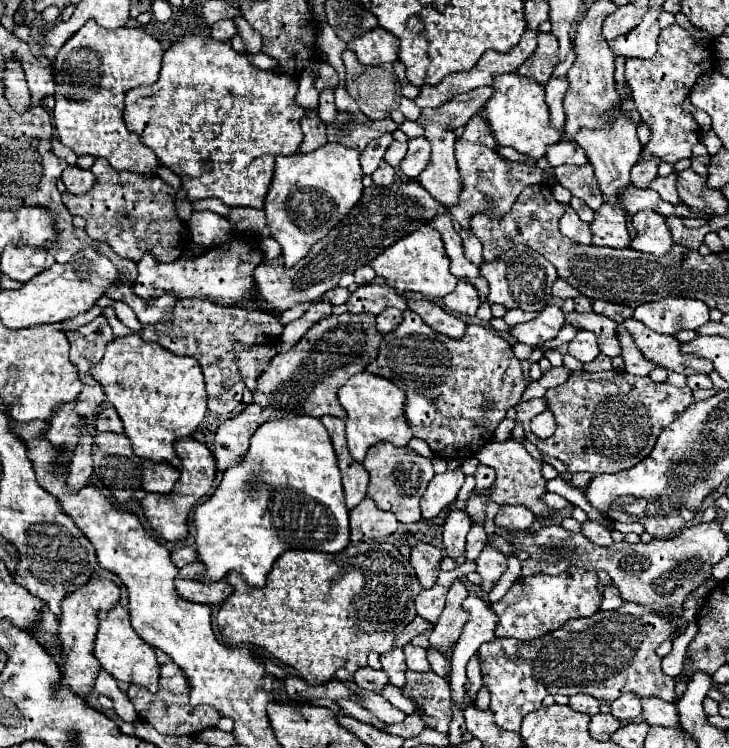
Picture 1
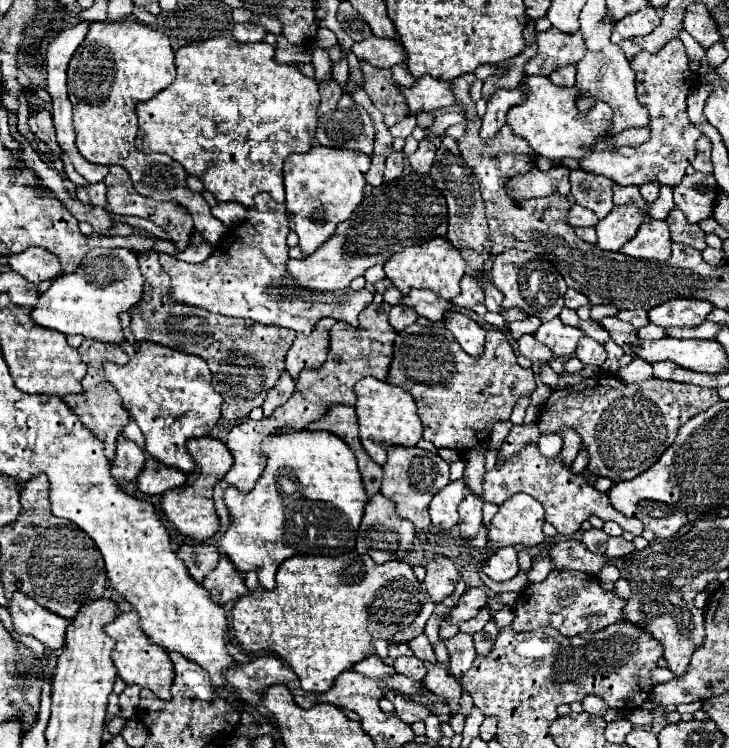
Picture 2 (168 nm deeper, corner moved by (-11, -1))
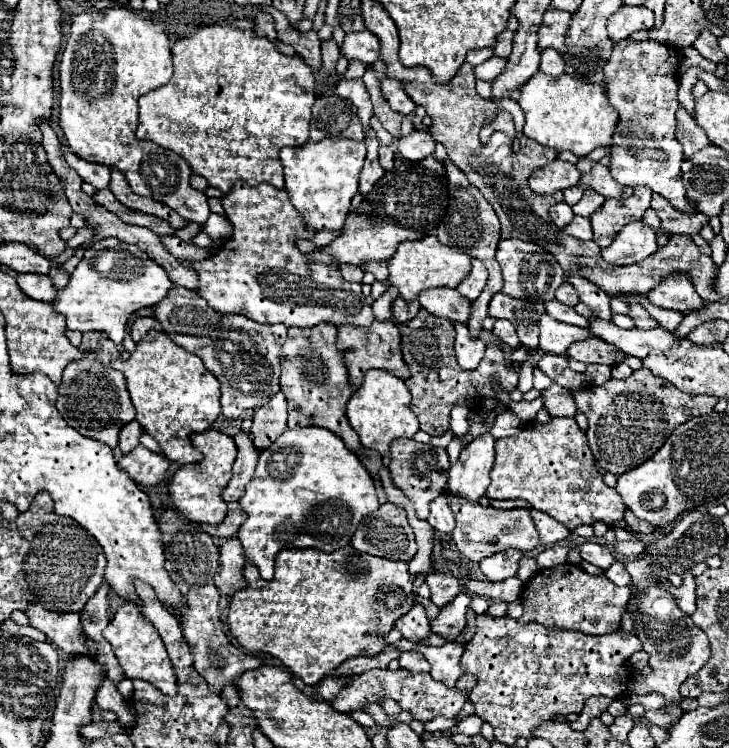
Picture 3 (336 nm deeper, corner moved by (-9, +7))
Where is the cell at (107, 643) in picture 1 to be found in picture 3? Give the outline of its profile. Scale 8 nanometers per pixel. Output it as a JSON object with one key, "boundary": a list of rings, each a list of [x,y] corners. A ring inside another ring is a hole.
{"boundary":[[[128,602],[128,604],[120,606],[102,634],[112,644],[112,650],[128,678],[146,680],[146,682],[154,684],[166,696],[176,694],[176,676],[172,670],[172,662],[166,654],[166,648],[160,640],[160,634],[156,632],[156,628],[150,622],[144,620],[144,616],[136,604]]]}

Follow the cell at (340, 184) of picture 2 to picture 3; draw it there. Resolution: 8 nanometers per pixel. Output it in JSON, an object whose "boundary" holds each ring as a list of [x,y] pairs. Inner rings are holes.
{"boundary":[[[324,138],[320,142],[308,140],[304,146],[282,148],[280,162],[284,166],[286,192],[294,208],[302,214],[306,228],[340,230],[350,210],[350,200],[358,192],[358,176],[364,166],[366,146],[364,142],[344,138]]]}

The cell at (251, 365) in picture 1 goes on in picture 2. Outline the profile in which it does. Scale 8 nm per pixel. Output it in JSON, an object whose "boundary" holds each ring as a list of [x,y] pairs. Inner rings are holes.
{"boundary":[[[284,372],[284,374],[280,376],[276,388],[272,388],[272,390],[268,392],[268,398],[266,398],[264,406],[262,406],[262,410],[264,410],[264,418],[268,418],[268,416],[278,408],[278,406],[286,404],[286,402],[290,400],[292,392],[294,392],[294,382],[292,382],[290,374]]]}

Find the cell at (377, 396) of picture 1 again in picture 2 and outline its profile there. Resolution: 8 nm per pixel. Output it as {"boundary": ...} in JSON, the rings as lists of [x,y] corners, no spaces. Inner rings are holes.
{"boundary":[[[362,378],[356,384],[356,396],[360,442],[364,450],[370,454],[370,458],[380,466],[386,462],[388,446],[416,446],[416,442],[422,438],[422,422],[416,414],[414,398],[406,390],[388,382],[380,382],[376,378]]]}

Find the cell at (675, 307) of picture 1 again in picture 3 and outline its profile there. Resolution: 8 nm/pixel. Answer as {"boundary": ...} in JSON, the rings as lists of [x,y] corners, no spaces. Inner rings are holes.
{"boundary":[[[670,274],[658,288],[648,294],[648,300],[654,306],[672,308],[678,312],[692,312],[704,304],[692,282],[682,274]]]}

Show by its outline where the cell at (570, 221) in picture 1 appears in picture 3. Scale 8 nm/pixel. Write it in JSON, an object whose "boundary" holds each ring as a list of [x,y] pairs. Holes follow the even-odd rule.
{"boundary":[[[574,216],[574,220],[564,228],[564,232],[570,232],[570,236],[574,236],[574,238],[578,238],[578,240],[590,240],[590,238],[592,238],[590,218]]]}

